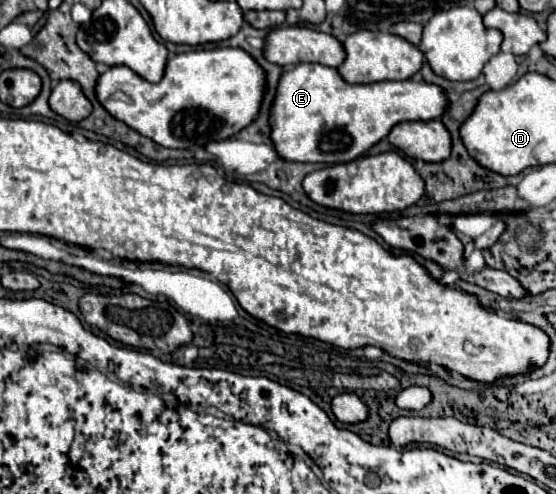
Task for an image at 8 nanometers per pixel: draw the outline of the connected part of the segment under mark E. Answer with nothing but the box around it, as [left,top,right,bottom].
[269,63,445,163]

